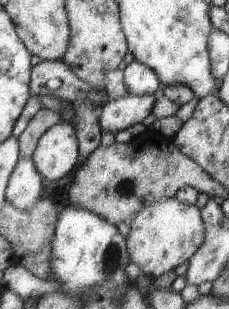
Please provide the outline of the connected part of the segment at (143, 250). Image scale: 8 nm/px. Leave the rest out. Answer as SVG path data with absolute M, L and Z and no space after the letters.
M174 197L143 206L127 224L129 232L124 239L129 263L137 264L143 275L150 278L157 278L183 264L203 240L203 222L199 208L194 205L185 206Z

